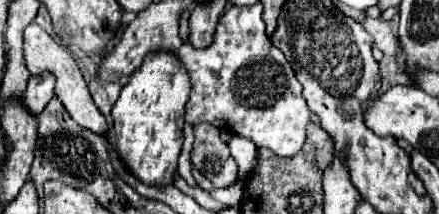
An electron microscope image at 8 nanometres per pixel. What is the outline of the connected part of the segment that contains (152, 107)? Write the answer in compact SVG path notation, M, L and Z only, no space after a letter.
M151 53L143 67L123 85L113 105L115 151L127 171L145 185L173 185L179 153L183 147L183 113L189 99L189 75L175 55Z

